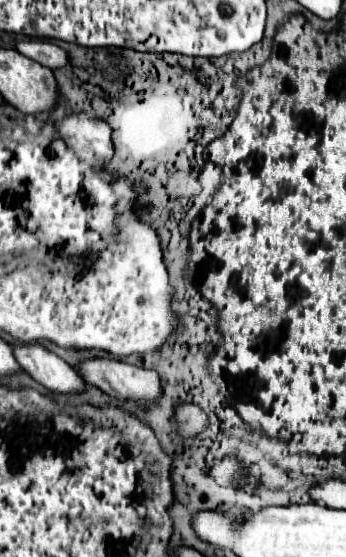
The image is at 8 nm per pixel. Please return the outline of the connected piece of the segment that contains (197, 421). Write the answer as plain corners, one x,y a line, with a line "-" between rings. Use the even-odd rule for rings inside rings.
180,402
174,408
174,422
178,426
178,436
182,440
198,438
210,426
208,414
192,402

